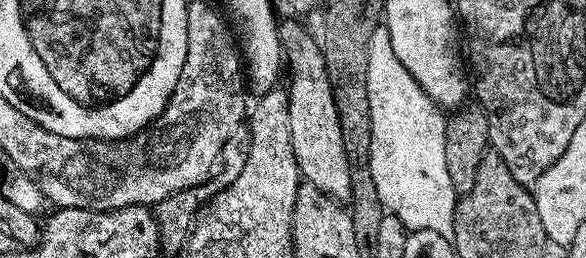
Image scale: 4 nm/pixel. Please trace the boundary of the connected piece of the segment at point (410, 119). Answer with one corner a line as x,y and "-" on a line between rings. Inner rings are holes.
384,42
384,50
375,50
373,46
368,48
368,71
366,72
366,92
370,100
370,152
368,153
368,167
374,176
374,188
378,188
378,196
382,200
385,211
394,215
398,220
402,220
402,224
409,232
414,230
429,230
430,232
438,232
442,236
451,239
454,232
454,212
458,195
454,184
450,184
450,172
446,169
446,128
448,123
441,107
430,100
430,96
426,96
426,92
414,80
414,76
410,76
410,72
406,72
406,68
402,68
402,64
398,60
398,56
394,56
394,48
390,48
390,42

